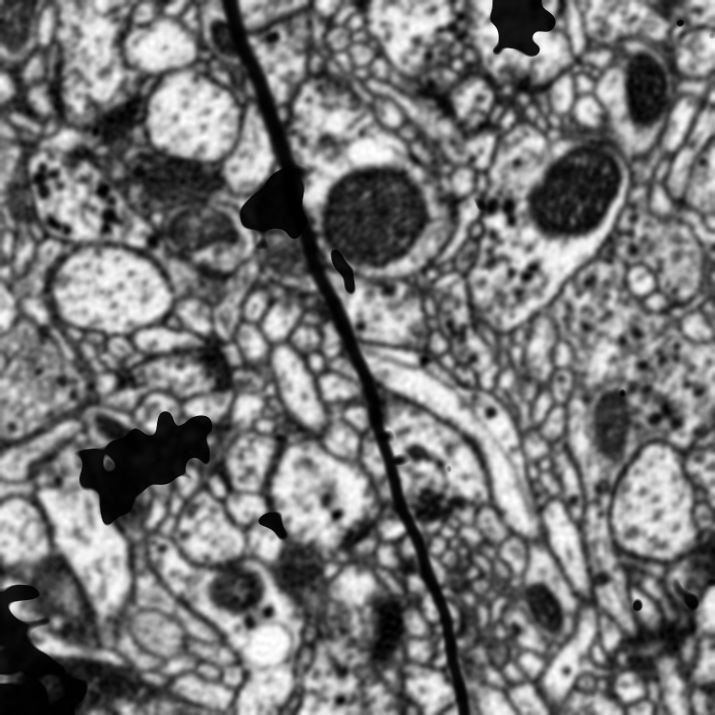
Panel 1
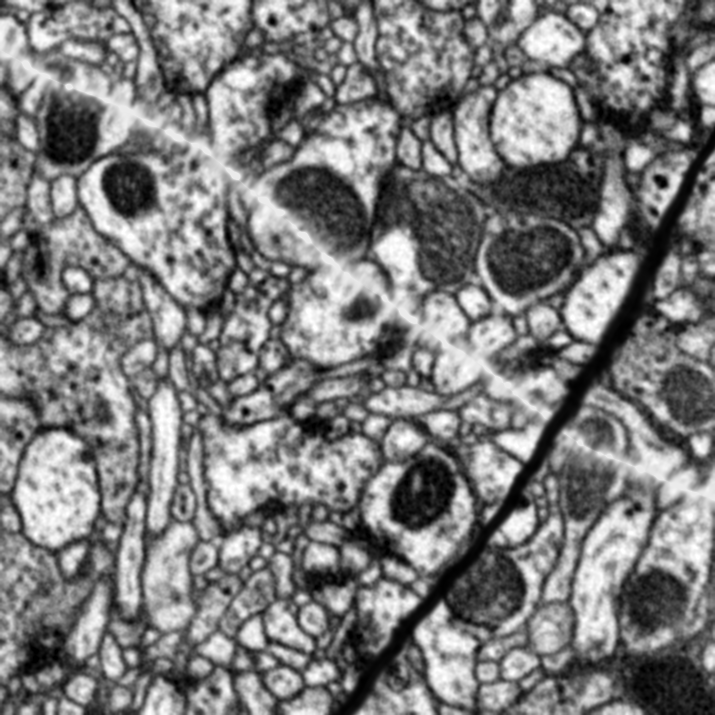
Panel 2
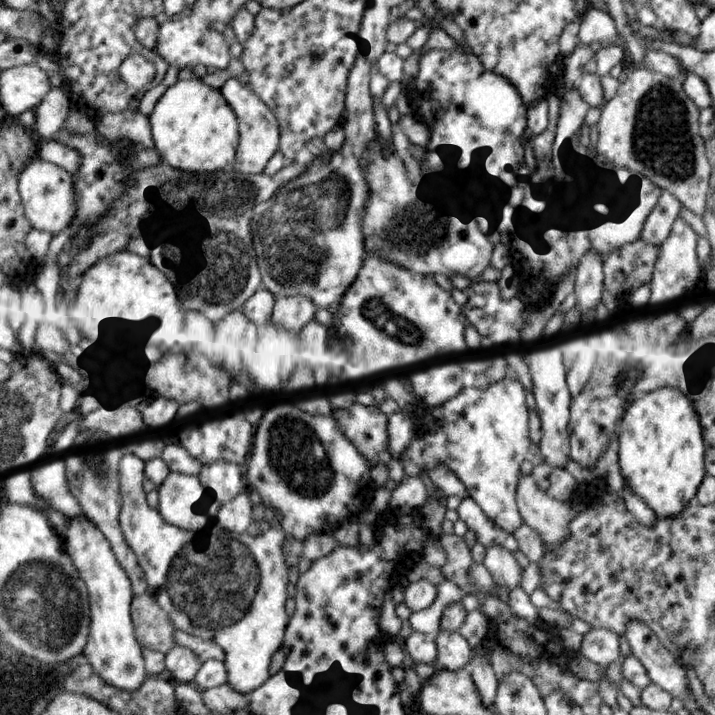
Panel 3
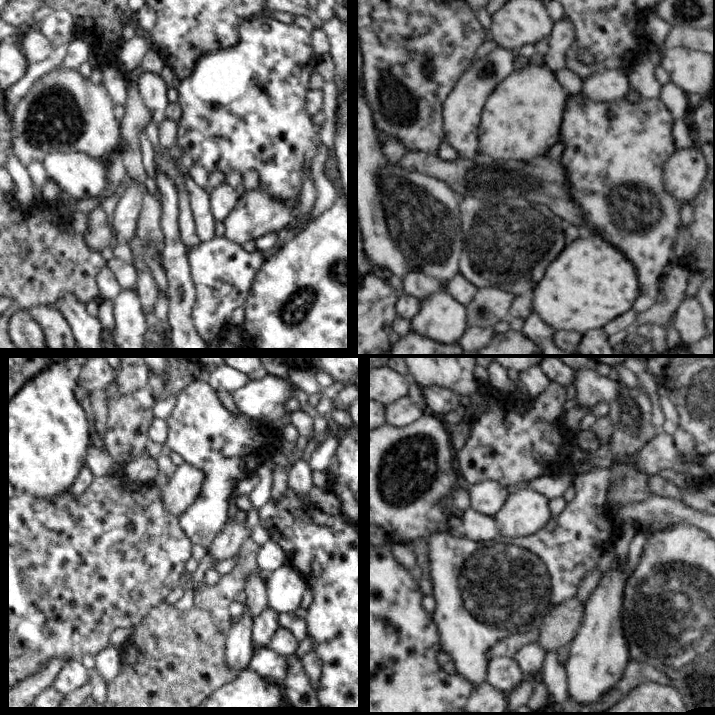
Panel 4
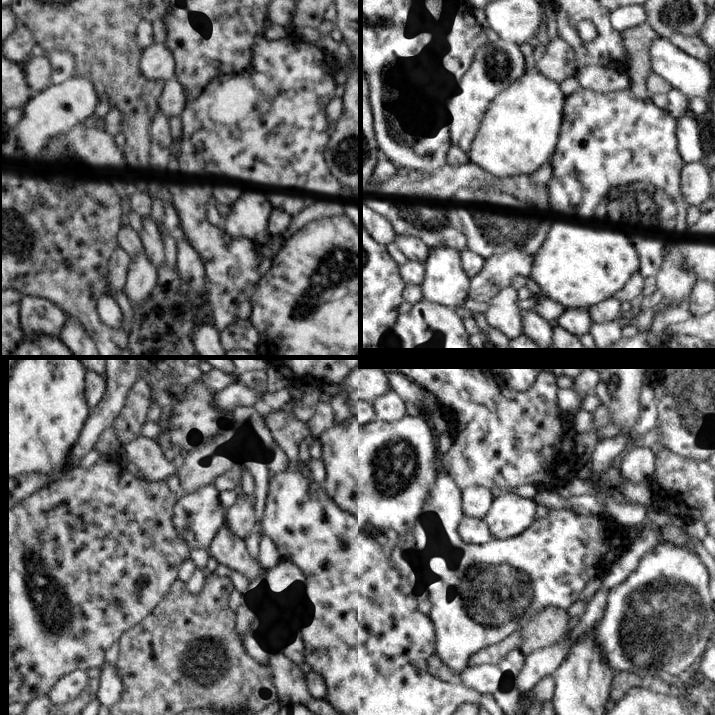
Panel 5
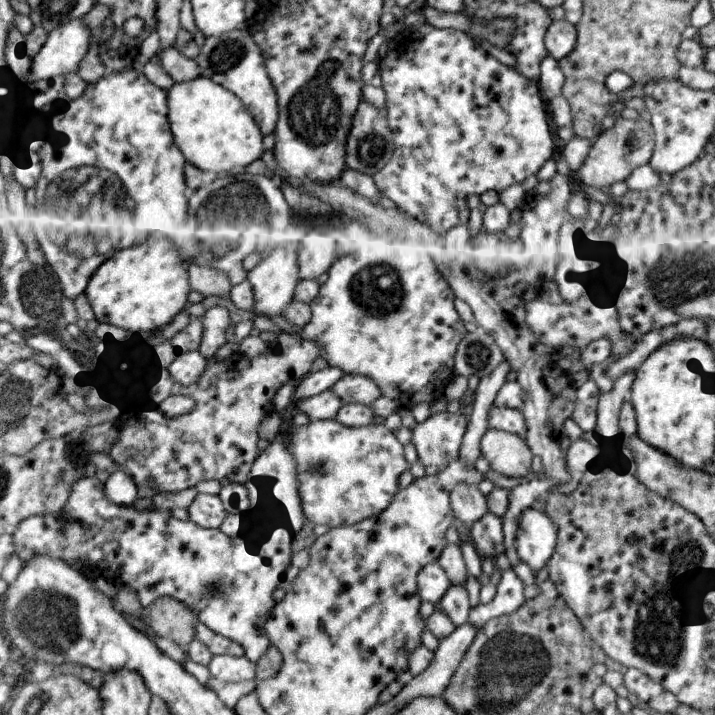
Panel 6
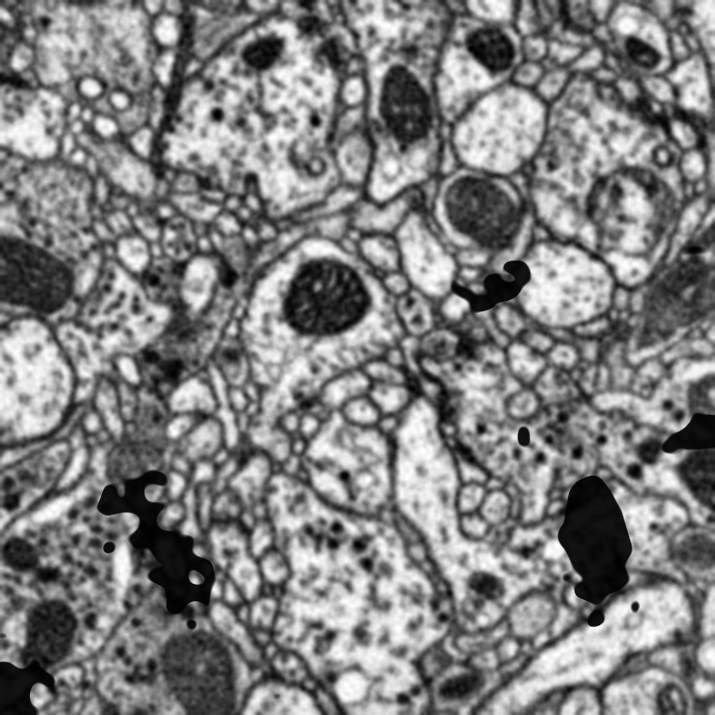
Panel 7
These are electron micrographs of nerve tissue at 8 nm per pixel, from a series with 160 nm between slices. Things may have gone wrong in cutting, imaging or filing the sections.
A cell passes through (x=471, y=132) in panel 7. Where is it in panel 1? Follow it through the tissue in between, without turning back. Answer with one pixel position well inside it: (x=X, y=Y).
(x=189, y=118)

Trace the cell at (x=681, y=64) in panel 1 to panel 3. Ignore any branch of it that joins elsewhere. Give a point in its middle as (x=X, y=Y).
(x=714, y=30)

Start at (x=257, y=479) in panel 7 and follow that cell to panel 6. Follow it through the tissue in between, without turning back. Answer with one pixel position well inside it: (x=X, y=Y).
(x=468, y=504)

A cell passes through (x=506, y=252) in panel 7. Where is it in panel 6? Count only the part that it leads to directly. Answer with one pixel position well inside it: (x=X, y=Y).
(x=211, y=283)

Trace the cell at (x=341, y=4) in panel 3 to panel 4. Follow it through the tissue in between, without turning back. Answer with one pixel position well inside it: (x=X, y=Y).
(x=416, y=42)

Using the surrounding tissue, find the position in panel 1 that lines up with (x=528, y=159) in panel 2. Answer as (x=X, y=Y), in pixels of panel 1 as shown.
(x=204, y=152)

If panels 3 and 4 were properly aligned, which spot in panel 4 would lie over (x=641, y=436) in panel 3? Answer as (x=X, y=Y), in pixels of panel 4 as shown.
(x=69, y=444)

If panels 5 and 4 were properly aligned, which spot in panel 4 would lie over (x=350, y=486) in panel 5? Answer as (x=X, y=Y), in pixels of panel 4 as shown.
(x=349, y=488)

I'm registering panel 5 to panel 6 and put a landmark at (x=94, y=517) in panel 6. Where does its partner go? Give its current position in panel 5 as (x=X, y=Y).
(x=615, y=521)

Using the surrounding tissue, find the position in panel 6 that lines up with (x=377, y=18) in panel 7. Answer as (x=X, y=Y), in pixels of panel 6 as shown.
(x=343, y=18)

